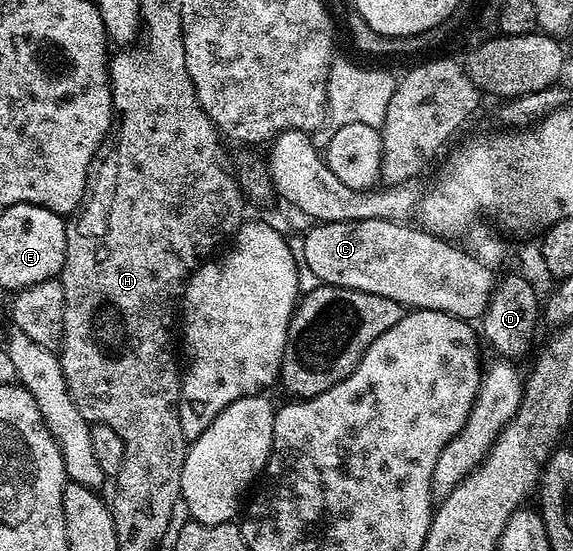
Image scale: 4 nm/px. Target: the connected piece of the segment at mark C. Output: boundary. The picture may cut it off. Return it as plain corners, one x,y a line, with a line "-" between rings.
386,219
367,221
343,221
342,223
317,223
305,235
303,261
330,287
346,287
363,293
375,293
379,297
391,297
402,309
418,311
442,311
466,321
480,320
493,295
494,268
481,262
468,250
452,247
448,238
432,235
420,226
408,222
396,223

